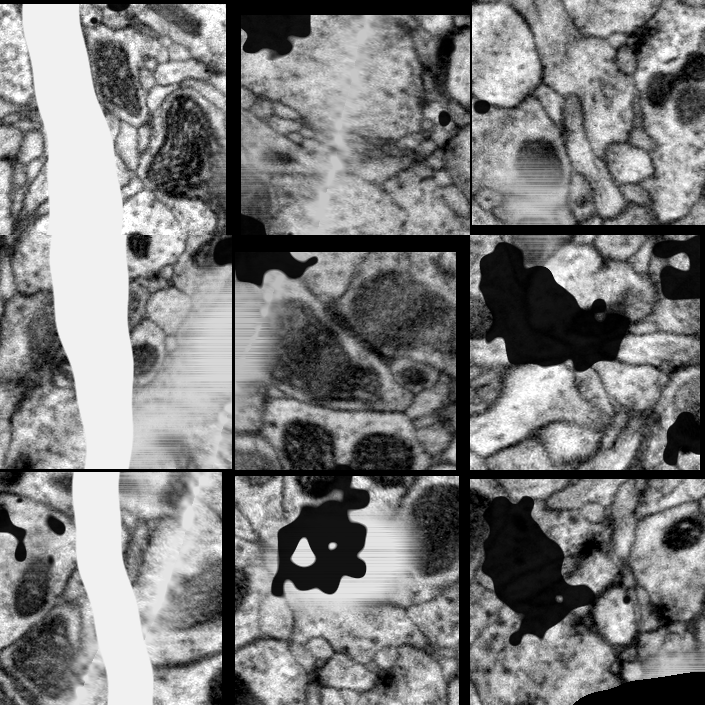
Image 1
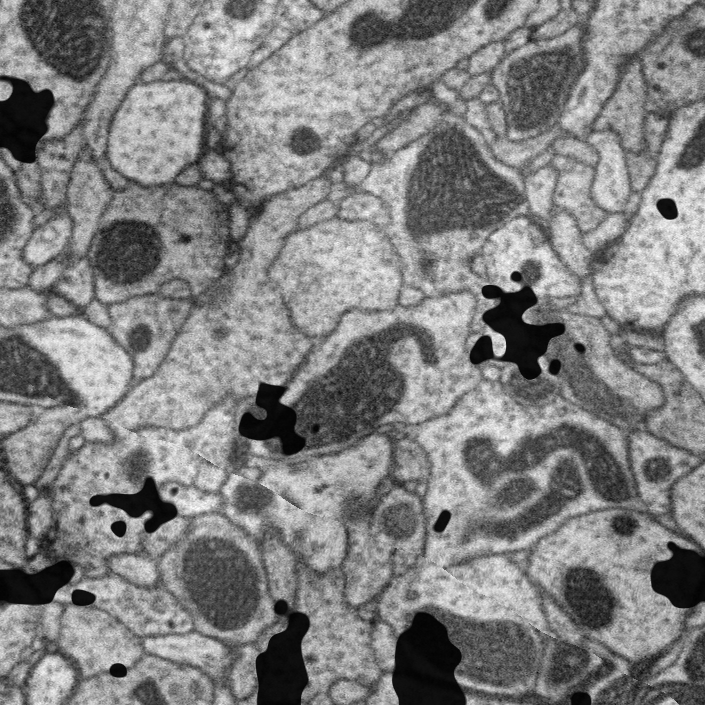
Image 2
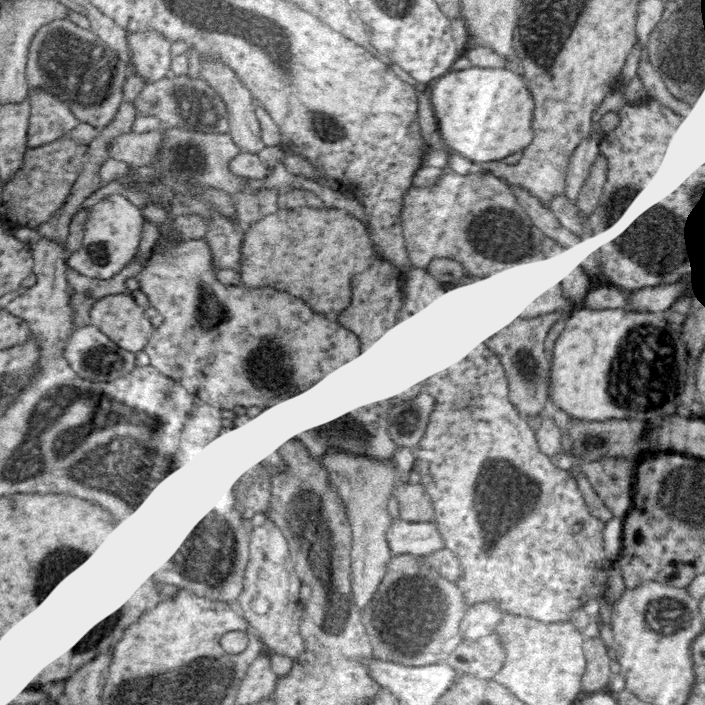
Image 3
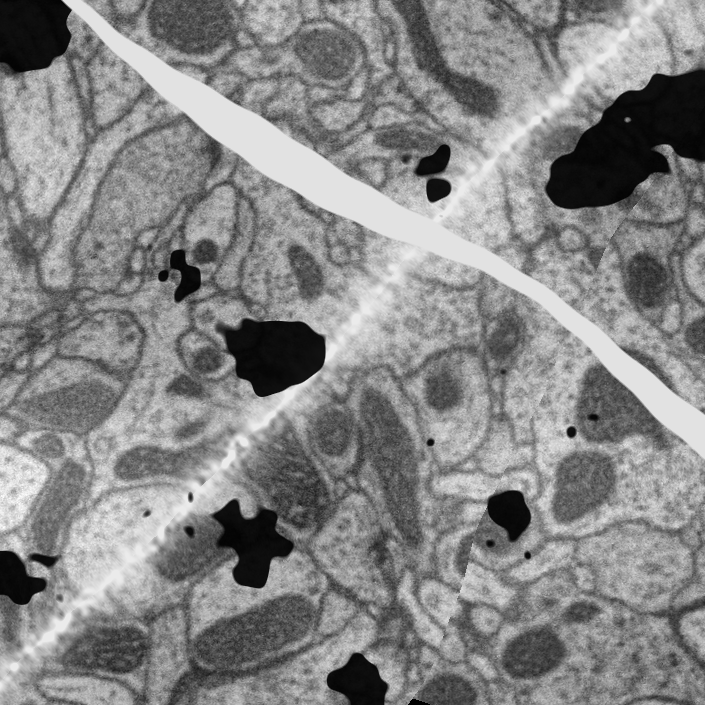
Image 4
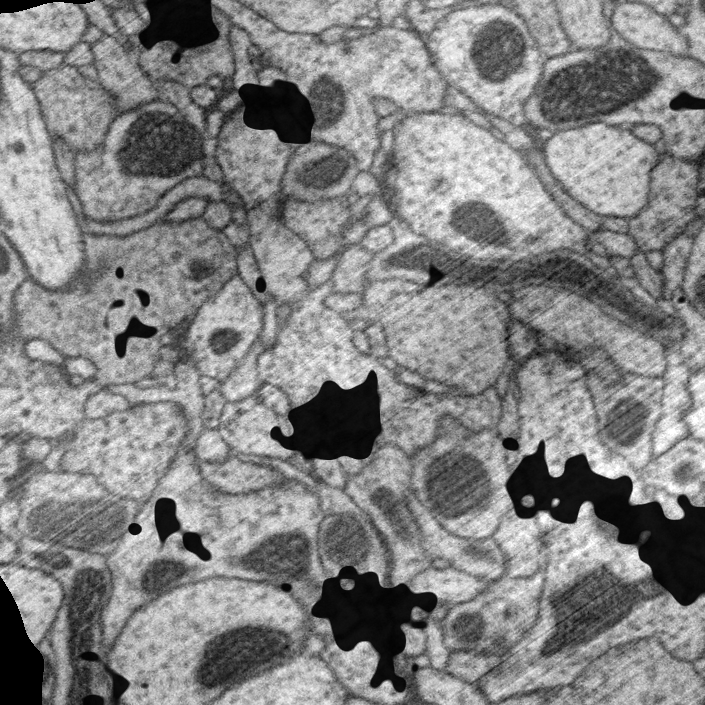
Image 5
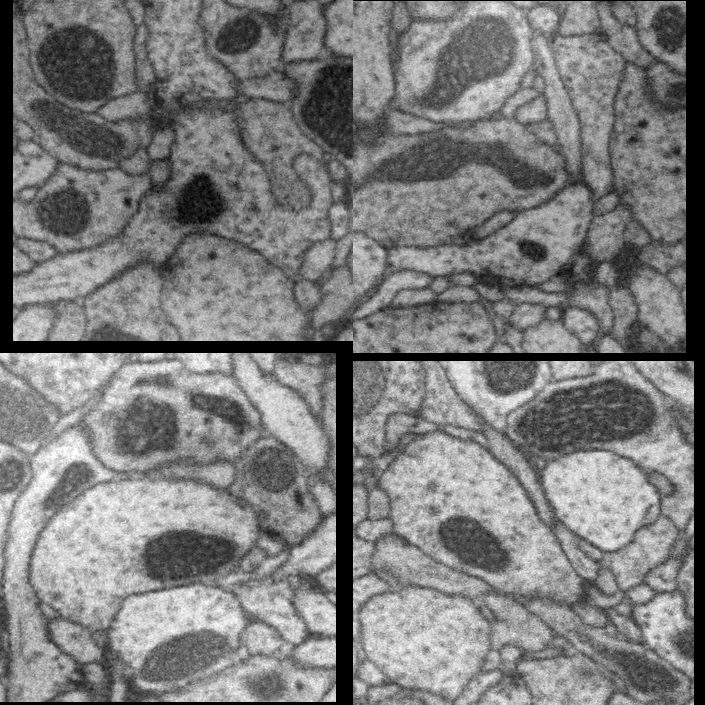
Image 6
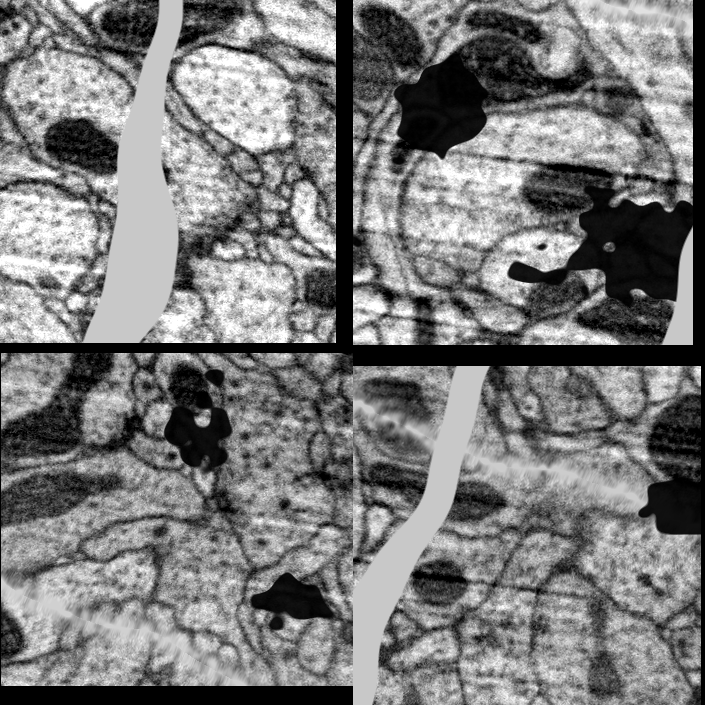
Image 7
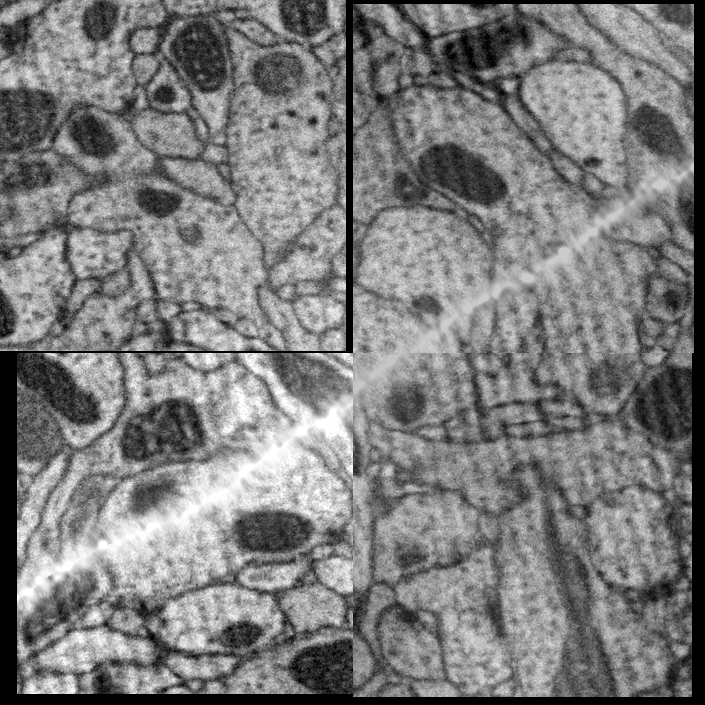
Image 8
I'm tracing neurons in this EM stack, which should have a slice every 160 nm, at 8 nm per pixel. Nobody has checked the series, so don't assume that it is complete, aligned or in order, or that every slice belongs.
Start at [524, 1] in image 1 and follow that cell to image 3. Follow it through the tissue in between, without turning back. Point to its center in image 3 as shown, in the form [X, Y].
[489, 7]

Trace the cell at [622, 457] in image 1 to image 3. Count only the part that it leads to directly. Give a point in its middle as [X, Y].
[481, 619]

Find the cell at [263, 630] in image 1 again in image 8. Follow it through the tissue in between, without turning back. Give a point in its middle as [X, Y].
[309, 607]

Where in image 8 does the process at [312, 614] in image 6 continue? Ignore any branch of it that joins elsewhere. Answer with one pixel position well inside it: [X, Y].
[345, 574]

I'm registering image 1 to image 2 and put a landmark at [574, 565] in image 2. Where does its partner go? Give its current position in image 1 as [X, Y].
[53, 547]

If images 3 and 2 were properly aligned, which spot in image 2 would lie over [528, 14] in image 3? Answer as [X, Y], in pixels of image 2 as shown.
[99, 32]

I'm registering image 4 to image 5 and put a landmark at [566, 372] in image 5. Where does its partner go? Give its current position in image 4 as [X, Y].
[573, 258]

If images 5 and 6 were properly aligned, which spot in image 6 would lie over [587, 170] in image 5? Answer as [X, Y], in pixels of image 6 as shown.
[576, 500]

